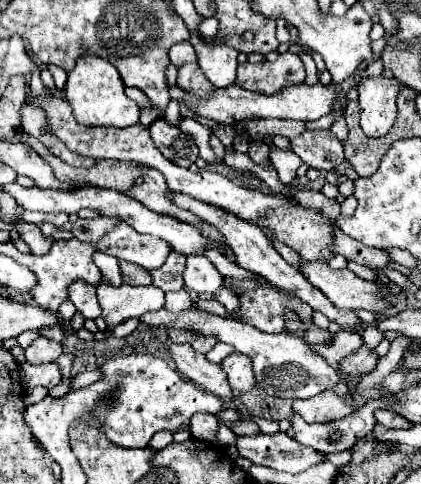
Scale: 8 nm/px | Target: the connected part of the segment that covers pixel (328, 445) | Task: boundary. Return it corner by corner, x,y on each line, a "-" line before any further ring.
376,400
368,402
368,406
358,408
341,420
330,422
328,426
320,423
308,424
302,418
292,418
292,428
296,432
296,440
304,446
310,446
318,452
342,452
352,448
360,438
364,438
376,426
374,412
382,408
390,408
396,400

